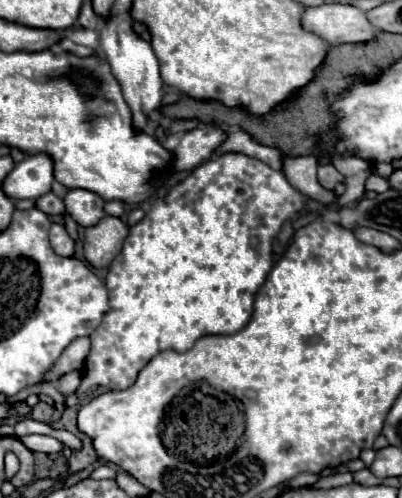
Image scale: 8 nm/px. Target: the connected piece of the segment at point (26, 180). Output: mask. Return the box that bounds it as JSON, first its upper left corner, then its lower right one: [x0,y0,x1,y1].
[3,154,53,198]

